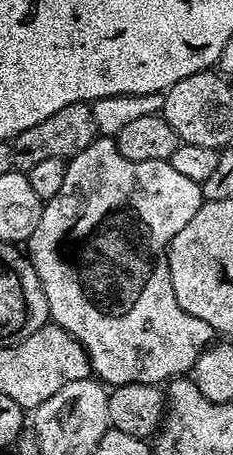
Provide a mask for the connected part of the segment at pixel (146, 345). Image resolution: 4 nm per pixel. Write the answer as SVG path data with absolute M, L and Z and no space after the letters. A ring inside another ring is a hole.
M98 135L97 139L83 150L79 150L79 154L71 157L67 162L67 174L63 177L63 186L59 189L59 194L55 194L55 198L44 201L39 226L35 226L27 241L27 255L33 263L35 274L39 274L43 294L47 294L50 321L67 330L67 334L74 336L85 347L92 375L102 384L113 388L128 384L164 385L168 381L192 373L199 354L203 354L203 350L214 343L213 328L207 326L203 318L195 318L195 314L187 314L187 310L179 306L169 273L169 243L175 238L175 234L179 234L179 230L183 230L183 226L187 226L187 222L191 222L191 218L195 218L202 203L201 185L191 182L191 178L186 178L184 174L177 173L175 166L171 166L167 160L131 162L131 158L123 158L123 154L119 154L116 139L102 135Z

